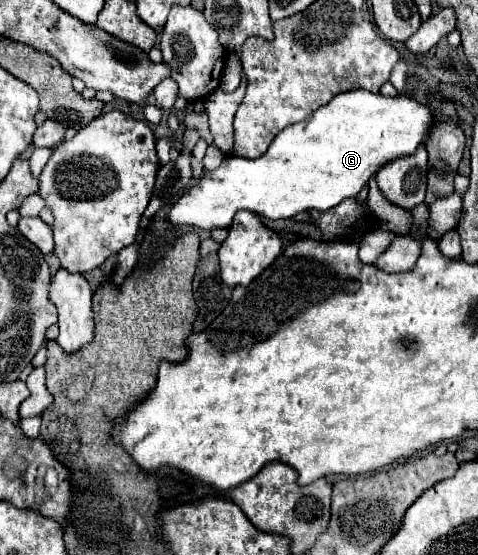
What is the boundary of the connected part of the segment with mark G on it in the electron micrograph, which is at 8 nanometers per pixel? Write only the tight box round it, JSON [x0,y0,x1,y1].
[166,89,430,231]

